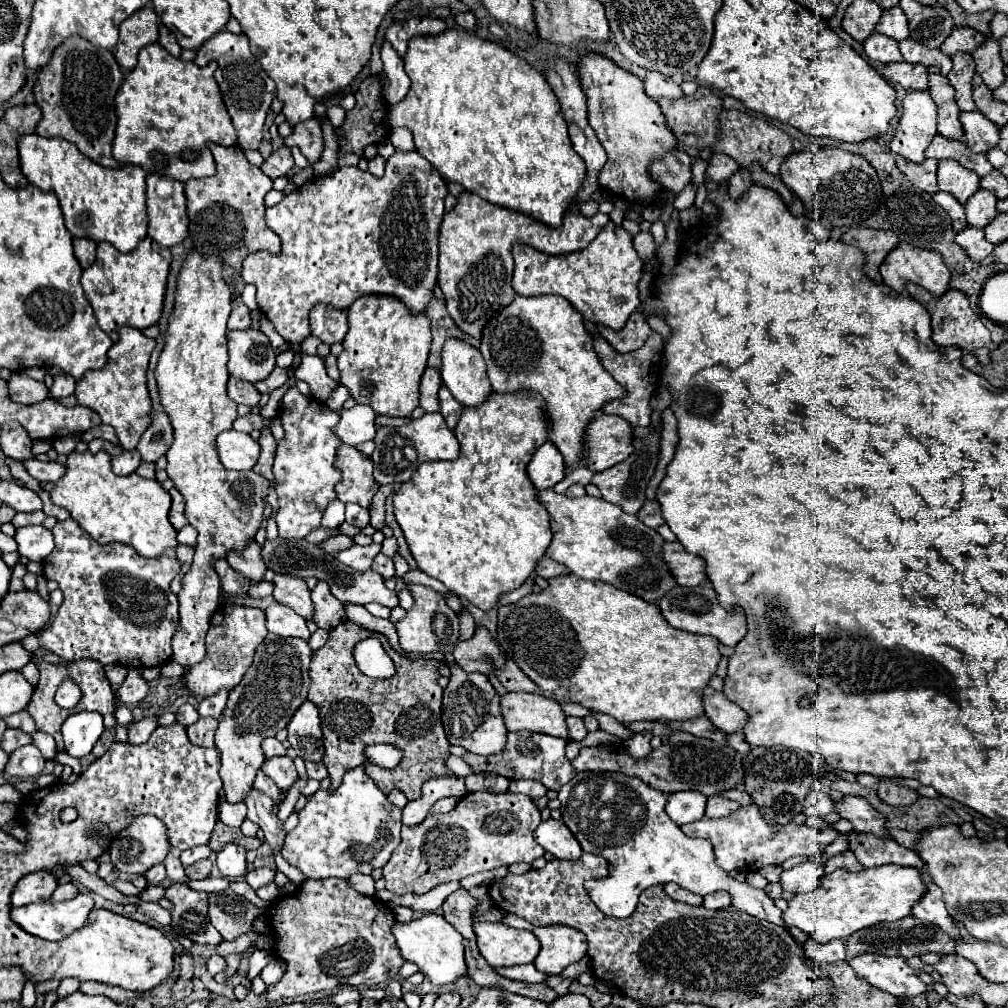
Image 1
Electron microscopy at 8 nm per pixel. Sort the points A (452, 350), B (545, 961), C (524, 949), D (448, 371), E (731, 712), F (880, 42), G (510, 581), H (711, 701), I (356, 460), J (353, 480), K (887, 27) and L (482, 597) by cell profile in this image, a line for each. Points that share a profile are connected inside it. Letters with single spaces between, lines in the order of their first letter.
A D
B
C
E H
F
G L
I J
K

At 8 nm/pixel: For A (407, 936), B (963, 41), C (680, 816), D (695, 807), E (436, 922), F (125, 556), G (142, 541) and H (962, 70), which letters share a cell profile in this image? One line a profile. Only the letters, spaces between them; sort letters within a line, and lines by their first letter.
A E
B
C D
F
G
H

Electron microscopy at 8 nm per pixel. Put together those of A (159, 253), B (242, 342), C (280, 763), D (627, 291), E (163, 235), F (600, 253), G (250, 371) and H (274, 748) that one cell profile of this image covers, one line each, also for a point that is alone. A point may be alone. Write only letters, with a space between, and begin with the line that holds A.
A
B G
C
D F
E
H

